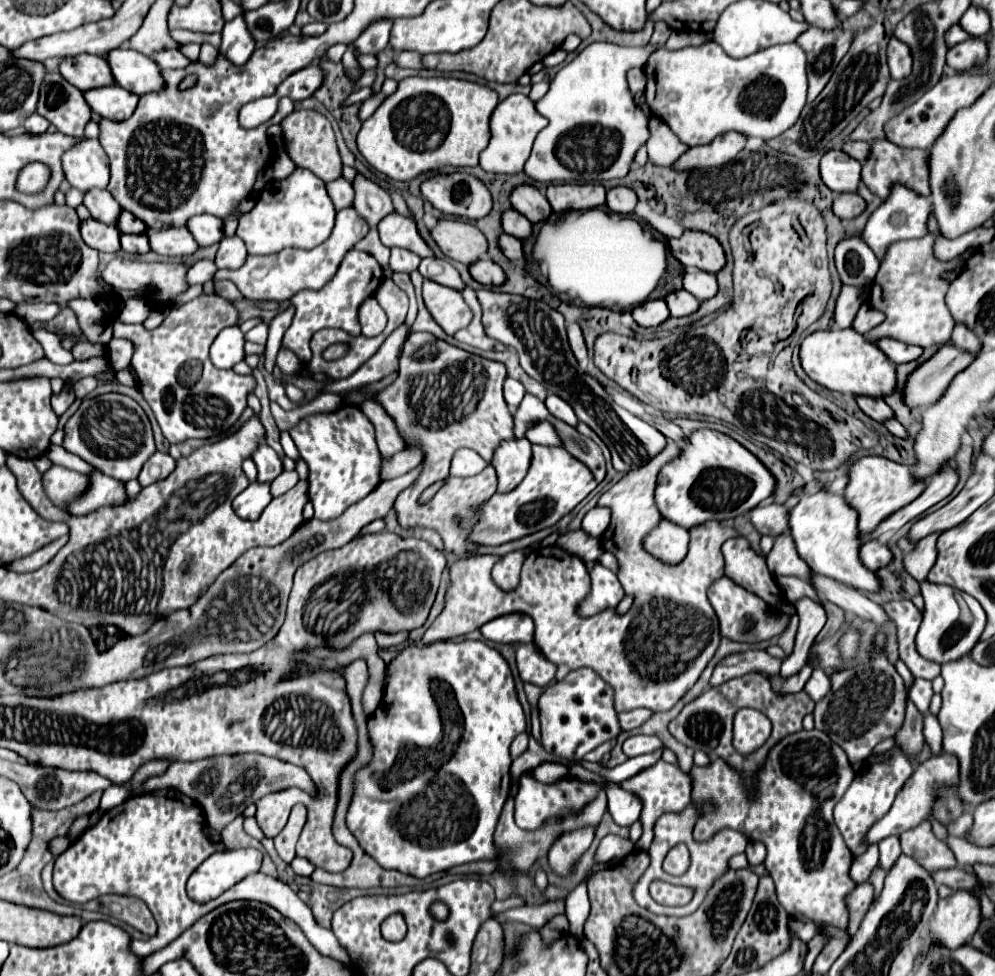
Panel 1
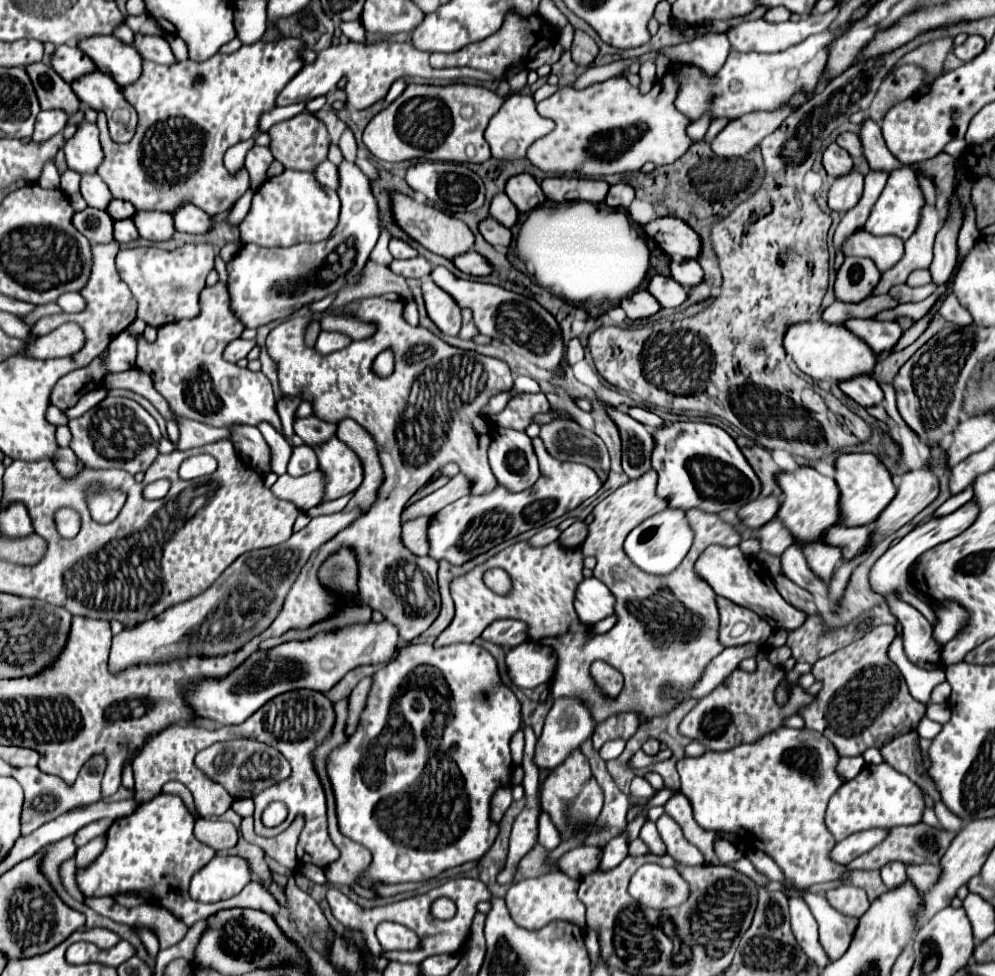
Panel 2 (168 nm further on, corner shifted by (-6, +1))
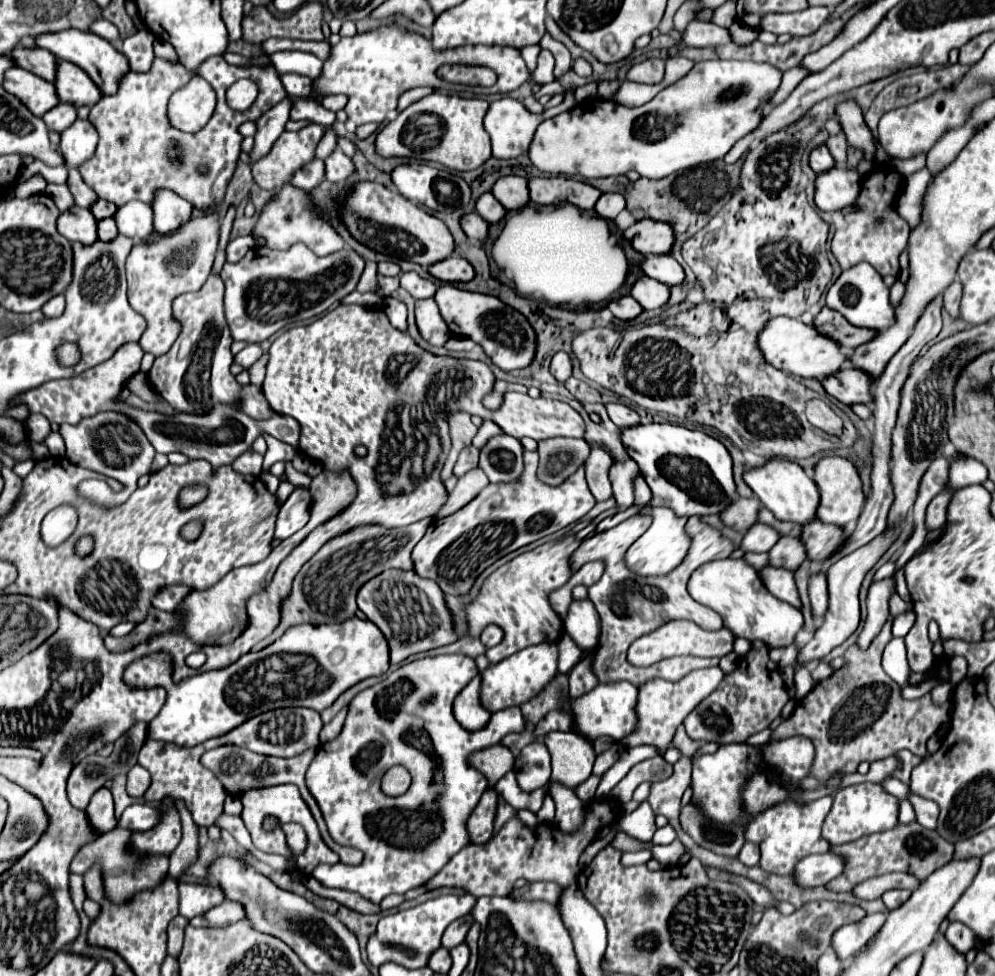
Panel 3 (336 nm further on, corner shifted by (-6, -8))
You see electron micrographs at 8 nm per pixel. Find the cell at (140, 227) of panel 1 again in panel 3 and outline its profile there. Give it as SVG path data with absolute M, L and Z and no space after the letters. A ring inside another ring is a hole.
M98 199L94 205L92 205L92 215L100 221L100 219L108 219L108 217L114 217L114 211L118 211L118 207L114 203L108 203L104 199Z

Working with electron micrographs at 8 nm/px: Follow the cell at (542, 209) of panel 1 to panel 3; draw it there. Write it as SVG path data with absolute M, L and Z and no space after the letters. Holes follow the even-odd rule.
M502 177L492 187L492 195L508 209L508 211L520 211L530 203L530 191L528 181L524 177Z

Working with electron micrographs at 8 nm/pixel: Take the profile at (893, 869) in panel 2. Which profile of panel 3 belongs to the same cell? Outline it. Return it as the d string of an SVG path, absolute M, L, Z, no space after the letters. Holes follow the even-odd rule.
M890 889L886 891L886 895L882 895L882 901L888 909L898 909L908 897L910 897L912 891L906 891L906 889Z

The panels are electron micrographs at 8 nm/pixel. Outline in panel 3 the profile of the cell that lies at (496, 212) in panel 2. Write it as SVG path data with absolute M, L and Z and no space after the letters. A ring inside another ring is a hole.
M484 193L478 201L476 201L476 211L480 213L482 219L486 219L490 225L500 223L506 217L506 209L498 203L498 199L494 199L494 195Z

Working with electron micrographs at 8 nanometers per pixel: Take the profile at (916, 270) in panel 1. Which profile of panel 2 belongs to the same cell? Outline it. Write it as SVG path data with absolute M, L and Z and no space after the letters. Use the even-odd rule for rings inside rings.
M862 228L844 240L840 250L844 256L868 256L884 272L904 256L904 242L894 236L872 236Z

